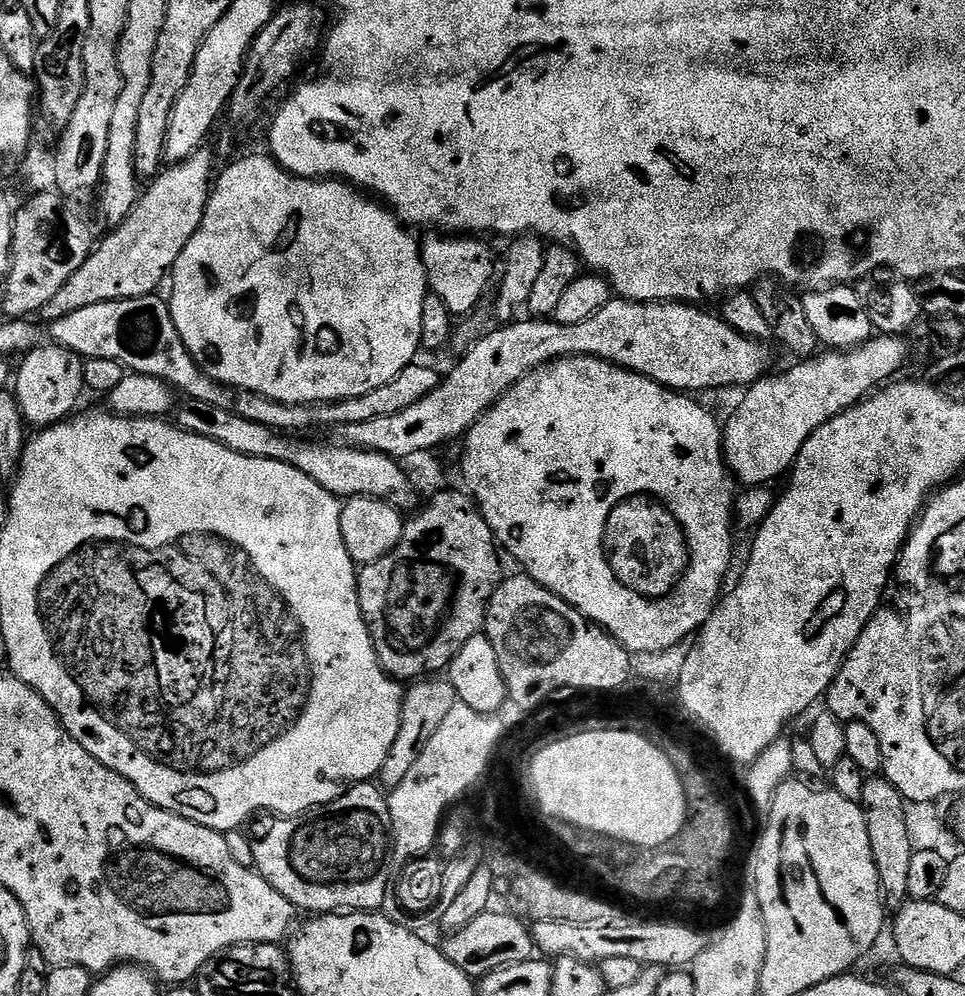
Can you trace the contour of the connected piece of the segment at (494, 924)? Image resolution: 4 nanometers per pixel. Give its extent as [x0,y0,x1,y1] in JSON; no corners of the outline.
[442,910,534,978]

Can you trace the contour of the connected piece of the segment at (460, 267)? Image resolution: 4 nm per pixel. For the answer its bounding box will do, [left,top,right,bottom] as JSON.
[420,234,492,318]

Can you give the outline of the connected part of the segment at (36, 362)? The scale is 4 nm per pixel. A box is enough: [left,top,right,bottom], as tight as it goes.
[14,344,85,429]

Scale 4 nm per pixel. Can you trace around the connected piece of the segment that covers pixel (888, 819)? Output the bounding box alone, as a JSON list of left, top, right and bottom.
[862,775,914,910]

